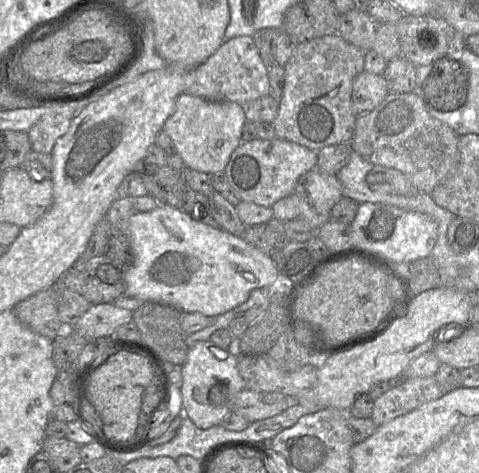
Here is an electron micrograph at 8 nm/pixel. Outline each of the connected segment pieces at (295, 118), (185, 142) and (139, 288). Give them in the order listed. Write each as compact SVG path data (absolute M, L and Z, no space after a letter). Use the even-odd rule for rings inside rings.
M338 33L298 43L284 66L283 95L273 122L276 137L316 152L327 146L350 143L358 117L352 105L352 86L355 78L364 71L366 52L344 40Z
M188 93L176 99L174 113L163 125L182 157L186 168L208 174L221 174L233 151L242 142L241 135L246 116L241 105L231 101L211 101Z
M158 204L153 210L133 214L128 222L127 236L131 263L125 273L125 293L141 301L165 303L182 312L198 312L216 318L245 302L253 289L280 286L279 271L271 256L241 236L193 219L182 208Z

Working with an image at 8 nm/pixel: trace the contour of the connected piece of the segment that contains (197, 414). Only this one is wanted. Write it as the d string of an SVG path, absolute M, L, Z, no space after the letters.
M198 341L188 348L188 355L182 365L182 385L180 388L183 413L200 429L220 425L233 411L237 394L245 389L245 382L238 369L237 357L215 345L212 341Z

